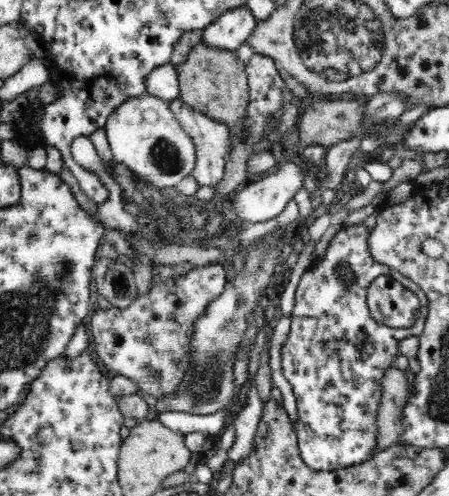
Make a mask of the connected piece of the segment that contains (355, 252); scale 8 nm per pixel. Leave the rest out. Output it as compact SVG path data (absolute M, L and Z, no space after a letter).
M357 223L357 225L351 225L351 227L344 227L336 234L331 234L322 246L325 248L325 255L321 259L311 263L311 266L305 270L301 275L297 291L295 293L295 307L293 307L292 320L291 320L291 331L281 347L281 369L283 370L283 375L288 379L289 383L292 385L292 391L294 393L296 404L297 404L297 434L298 434L298 444L299 451L305 462L309 464L315 470L336 470L345 469L346 467L361 465L365 461L369 461L374 454L377 452L377 444L381 436L381 429L377 423L377 417L379 417L379 407L381 407L381 399L383 399L383 379L385 375L391 370L395 369L395 359L401 357L401 341L407 339L407 337L417 337L422 335L427 317L428 317L428 297L423 295L423 291L419 289L413 289L420 300L420 317L417 322L412 327L407 328L397 328L389 327L387 324L380 323L372 317L370 308L368 305L368 292L369 287L375 279L379 276L390 276L393 275L391 268L387 266L379 265L368 251L368 237L372 234L372 229L369 226L362 223Z

